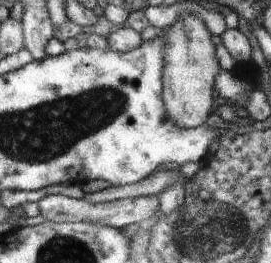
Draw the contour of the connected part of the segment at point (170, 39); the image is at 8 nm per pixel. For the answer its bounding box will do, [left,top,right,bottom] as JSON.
[161,16,221,129]

